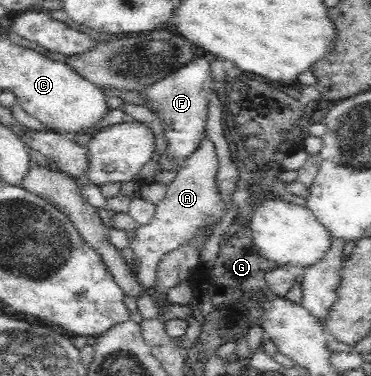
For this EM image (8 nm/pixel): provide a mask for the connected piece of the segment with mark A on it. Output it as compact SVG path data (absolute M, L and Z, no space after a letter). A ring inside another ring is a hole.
M208 137L204 138L200 148L186 159L186 166L180 168L176 179L167 186L167 192L163 200L156 205L152 220L144 226L138 226L135 230L136 239L130 242L129 248L135 257L137 280L146 288L152 289L154 286L157 268L162 257L195 238L204 224L218 223L228 212L224 209L224 203L218 195L215 178L218 171L216 159L214 144Z

